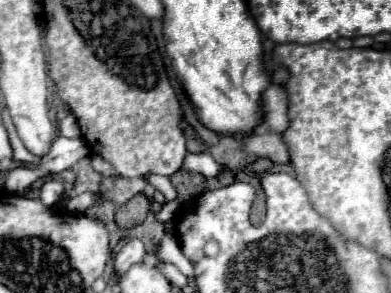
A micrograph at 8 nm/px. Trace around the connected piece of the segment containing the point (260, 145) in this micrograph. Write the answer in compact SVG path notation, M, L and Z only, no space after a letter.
M253 132L245 136L245 150L255 156L269 158L277 164L289 164L289 150L281 134L275 132Z

